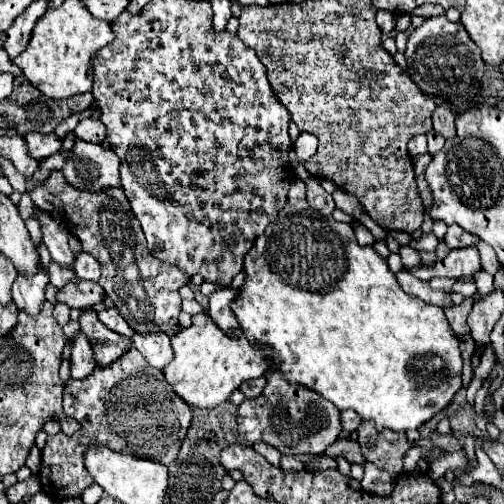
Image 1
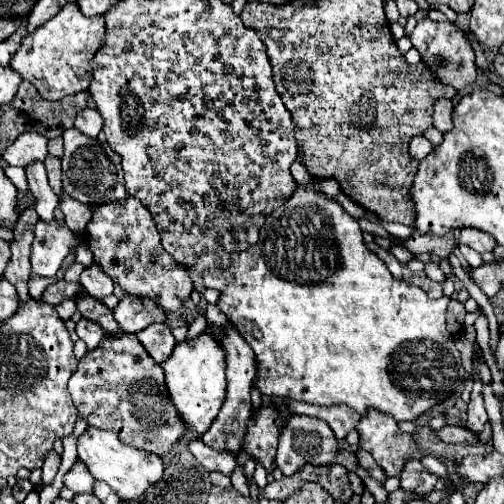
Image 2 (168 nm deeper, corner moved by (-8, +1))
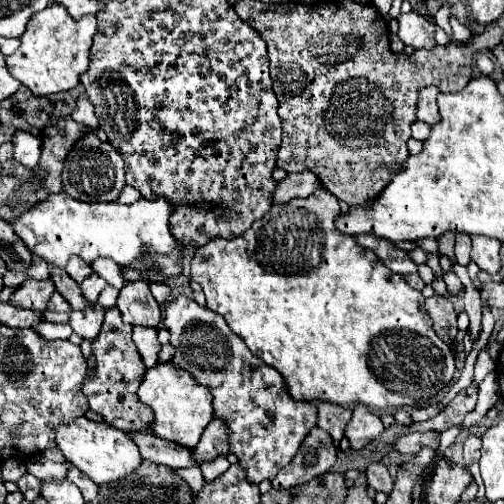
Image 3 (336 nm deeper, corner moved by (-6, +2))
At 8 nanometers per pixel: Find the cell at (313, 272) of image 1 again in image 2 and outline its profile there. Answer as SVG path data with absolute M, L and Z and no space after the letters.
M298 188L288 202L284 202L280 208L276 208L260 228L260 238L254 246L248 246L248 250L234 254L228 270L206 270L202 274L206 288L214 288L220 292L218 308L232 320L232 324L238 328L242 338L250 344L258 358L258 374L254 386L260 390L260 394L268 396L280 396L280 398L292 398L292 400L304 400L310 404L346 404L358 414L366 414L366 408L378 408L380 412L386 412L394 416L394 420L416 420L422 412L428 408L440 404L446 400L462 382L464 382L464 366L460 362L460 352L456 350L450 332L446 330L446 306L448 298L430 300L426 292L418 286L412 286L410 282L402 282L392 278L386 264L370 252L362 242L362 230L356 218L352 218L334 198L318 196L310 190Z

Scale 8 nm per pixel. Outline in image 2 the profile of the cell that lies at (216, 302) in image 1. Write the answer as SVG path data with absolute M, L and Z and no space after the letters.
M224 328L226 336L224 336L224 354L226 354L226 400L220 408L218 418L214 420L214 424L208 428L208 432L202 436L202 442L208 444L214 450L220 452L238 452L240 450L240 442L244 438L246 432L246 420L252 414L252 402L250 402L250 390L252 390L252 382L256 376L256 362L254 362L254 354L252 348L246 344L246 340L238 334L236 328Z

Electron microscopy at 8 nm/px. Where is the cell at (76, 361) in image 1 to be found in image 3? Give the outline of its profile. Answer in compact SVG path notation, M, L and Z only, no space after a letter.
M92 305L90 309L70 313L70 327L82 339L94 341L94 337L98 337L102 321L104 321L104 309L100 305Z

